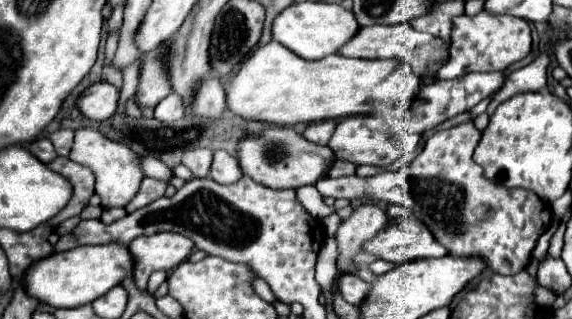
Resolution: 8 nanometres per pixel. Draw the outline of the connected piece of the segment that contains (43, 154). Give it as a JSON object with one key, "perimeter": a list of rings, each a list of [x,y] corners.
{"perimeter":[[[39,138],[39,140],[31,142],[29,144],[29,152],[35,154],[45,164],[49,164],[51,160],[55,160],[55,156],[57,156],[57,152],[55,152],[55,148],[53,148],[53,144],[51,144],[49,138]]]}

